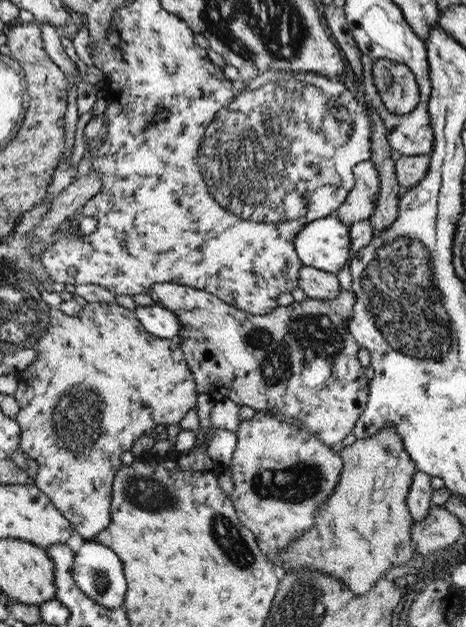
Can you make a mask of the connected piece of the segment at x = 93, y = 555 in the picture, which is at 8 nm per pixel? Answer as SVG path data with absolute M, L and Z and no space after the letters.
M89 539L84 540L84 543L74 553L74 561L71 565L73 567L72 579L80 591L85 593L87 598L92 598L92 601L100 607L106 609L121 607L127 583L122 577L123 571L118 556L109 547Z

